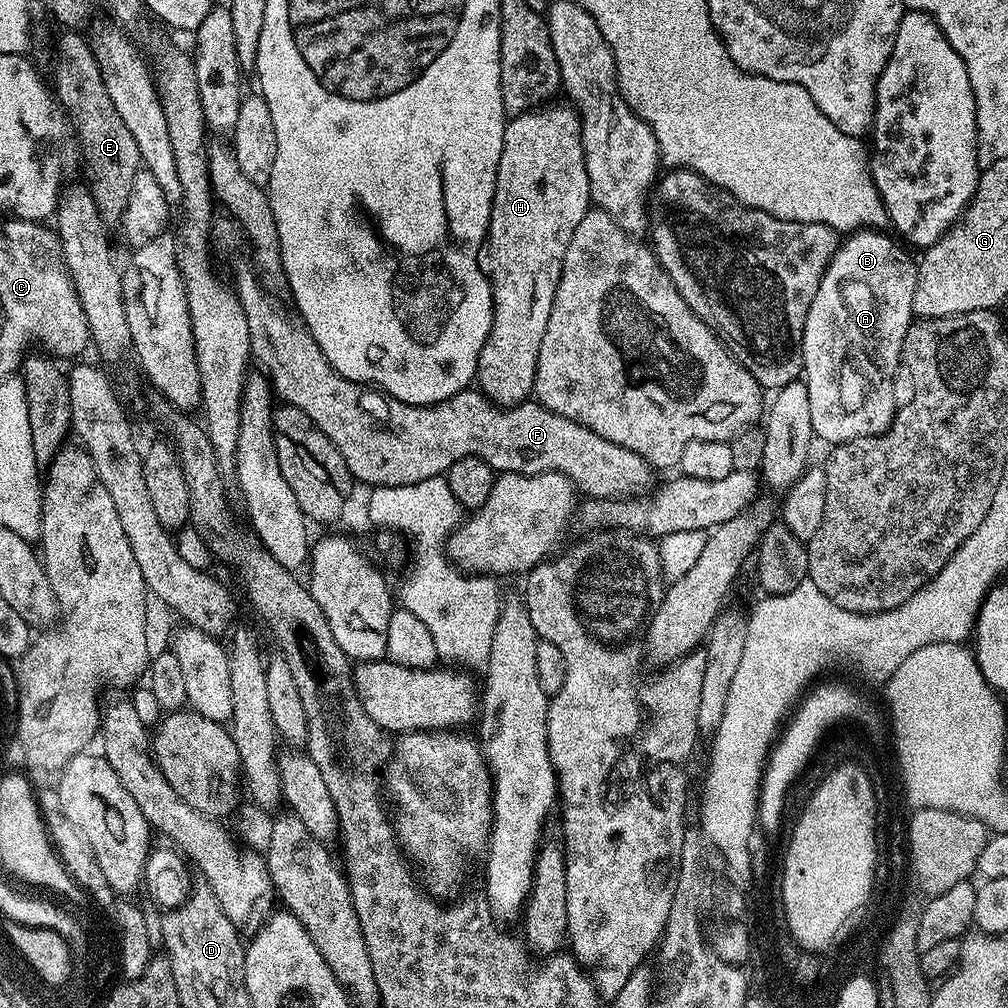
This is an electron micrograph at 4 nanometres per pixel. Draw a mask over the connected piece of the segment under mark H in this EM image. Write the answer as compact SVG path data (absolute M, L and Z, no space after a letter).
M567 103L564 104L556 104L553 108L544 108L548 106L533 107L527 112L513 115L504 125L502 158L498 162L492 217L488 223L488 235L486 237L486 275L492 286L492 325L490 326L490 334L486 338L486 346L482 346L482 354L478 358L478 366L476 367L479 391L483 392L493 404L501 406L523 404L533 395L536 386L538 350L542 346L542 334L546 334L546 322L550 322L550 306L554 302L562 262L566 258L566 246L570 246L570 238L574 238L574 230L578 230L578 222L582 222L584 215L590 211L592 195L586 178L586 158L580 141L580 116L576 113L575 108Z

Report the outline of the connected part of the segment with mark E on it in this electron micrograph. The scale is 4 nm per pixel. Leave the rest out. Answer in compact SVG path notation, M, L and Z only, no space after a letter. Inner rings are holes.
M68 30L56 44L56 84L54 95L64 109L72 131L82 149L82 160L88 163L88 172L92 175L90 189L92 197L102 210L116 208L122 210L128 204L128 195L134 178L142 170L138 146L134 143L126 122L114 110L110 94L106 94L106 82L98 70L98 62L92 53L92 45L80 37L76 30Z

